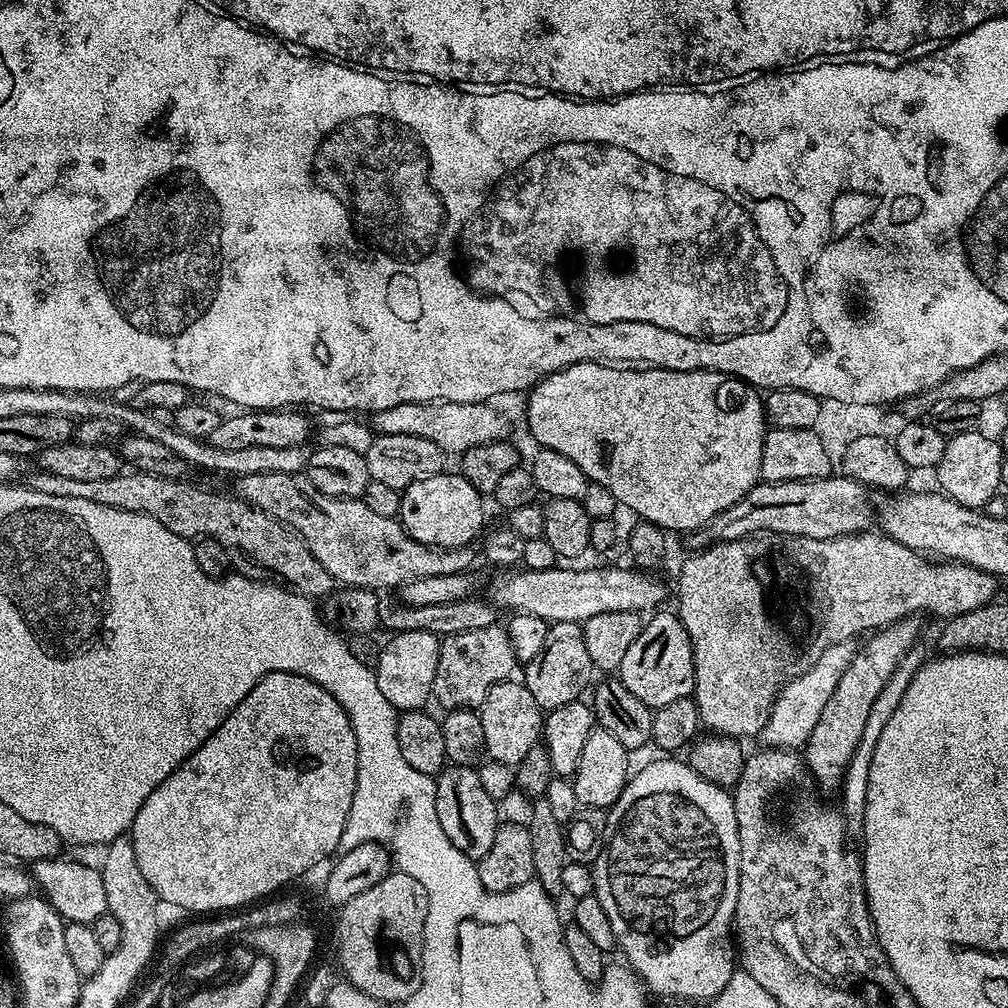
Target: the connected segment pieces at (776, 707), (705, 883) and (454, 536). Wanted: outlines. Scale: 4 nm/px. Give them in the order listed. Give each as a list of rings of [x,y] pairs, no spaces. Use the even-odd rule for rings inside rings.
[[[848,642],[831,644],[801,676],[792,677],[780,688],[762,733],[767,747],[796,750],[807,745],[814,726],[818,726],[818,718],[822,718],[822,710],[826,710],[826,702],[830,702],[830,694],[834,694],[834,686],[838,686],[838,678],[842,678],[846,666],[850,666],[853,651],[853,645]]]
[[[660,758],[652,760],[641,772],[633,771],[628,784],[622,790],[618,802],[607,809],[608,833],[592,868],[592,877],[596,887],[595,895],[602,902],[602,910],[614,926],[614,938],[619,951],[624,951],[623,959],[629,968],[640,977],[645,989],[653,997],[669,996],[672,1000],[701,1000],[707,1002],[716,999],[720,991],[730,982],[733,972],[738,968],[738,952],[734,947],[733,916],[738,902],[738,878],[740,877],[740,843],[738,842],[738,818],[734,814],[732,792],[704,780],[691,768],[688,762],[680,758]]]
[[[445,470],[438,476],[422,478],[403,488],[400,494],[399,521],[405,532],[432,548],[467,548],[472,539],[483,533],[485,497],[466,478]]]

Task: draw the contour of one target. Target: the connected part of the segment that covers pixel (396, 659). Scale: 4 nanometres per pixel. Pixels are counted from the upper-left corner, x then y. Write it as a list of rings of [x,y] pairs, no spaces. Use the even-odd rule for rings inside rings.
[[[408,630],[395,633],[389,644],[380,650],[380,657],[375,666],[378,687],[382,694],[394,706],[397,713],[403,714],[416,709],[423,709],[424,703],[432,700],[434,674],[438,674],[441,637],[426,630]]]

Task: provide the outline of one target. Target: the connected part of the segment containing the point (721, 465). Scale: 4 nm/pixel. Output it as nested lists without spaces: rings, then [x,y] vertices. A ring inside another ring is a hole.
[[[584,360],[581,364],[571,364],[557,372],[552,372],[537,384],[532,385],[528,396],[528,428],[532,431],[535,442],[541,448],[558,450],[558,454],[566,454],[570,462],[574,462],[582,474],[588,476],[593,484],[606,486],[610,494],[614,494],[617,505],[629,508],[634,517],[641,521],[656,524],[658,528],[672,532],[691,534],[701,528],[710,518],[722,514],[734,502],[738,502],[760,480],[762,466],[762,442],[766,431],[764,401],[761,393],[744,380],[729,376],[726,372],[707,372],[704,368],[679,372],[669,368],[655,366],[617,366],[612,362]]]

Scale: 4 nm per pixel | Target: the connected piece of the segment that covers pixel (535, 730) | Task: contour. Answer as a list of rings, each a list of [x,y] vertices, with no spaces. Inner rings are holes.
[[[509,678],[490,686],[490,694],[486,694],[486,698],[480,703],[478,711],[482,722],[484,751],[487,759],[515,766],[522,762],[522,758],[526,758],[526,754],[530,754],[532,748],[541,743],[545,713],[538,706],[538,702],[534,702],[534,694],[530,694],[528,687],[519,679]]]

